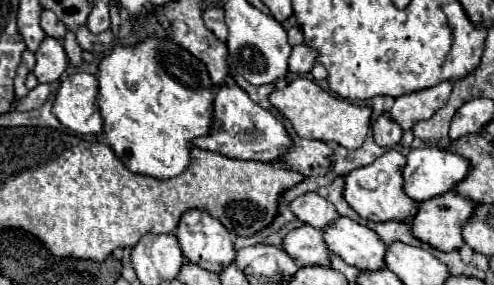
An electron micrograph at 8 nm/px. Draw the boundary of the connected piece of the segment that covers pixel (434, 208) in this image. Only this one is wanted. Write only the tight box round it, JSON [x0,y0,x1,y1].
[410,191,476,251]

